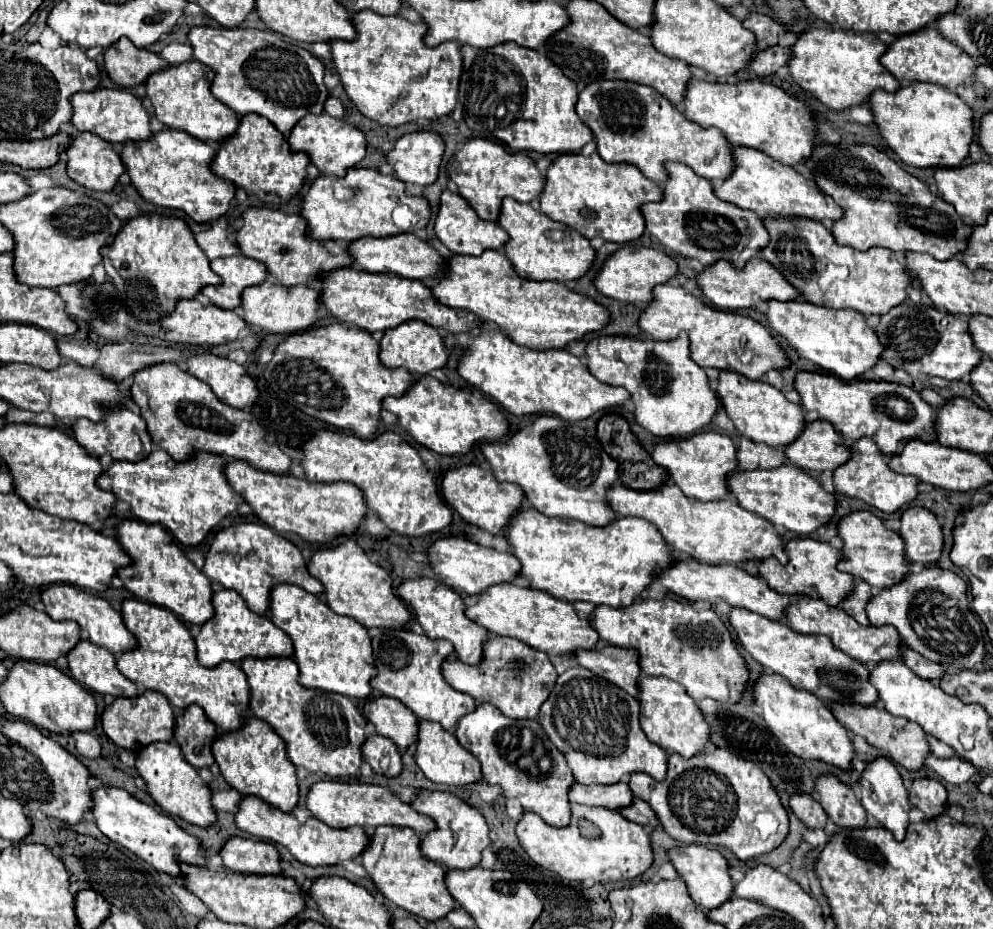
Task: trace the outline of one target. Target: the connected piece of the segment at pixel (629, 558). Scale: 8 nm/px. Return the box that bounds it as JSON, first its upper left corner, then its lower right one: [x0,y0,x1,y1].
[506,507,676,607]

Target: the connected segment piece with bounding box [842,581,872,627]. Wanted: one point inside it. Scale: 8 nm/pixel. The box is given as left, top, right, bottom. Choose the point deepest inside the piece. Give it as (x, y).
(856, 605)

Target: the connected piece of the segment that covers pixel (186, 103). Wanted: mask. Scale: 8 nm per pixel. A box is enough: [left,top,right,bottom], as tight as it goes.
[146,61,240,143]

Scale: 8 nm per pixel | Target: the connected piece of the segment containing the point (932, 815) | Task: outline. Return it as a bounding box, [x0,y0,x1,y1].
[910,779,948,819]

